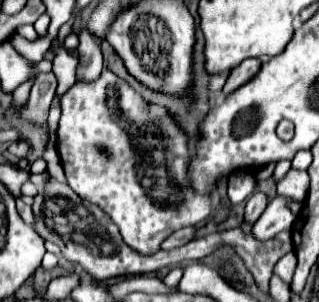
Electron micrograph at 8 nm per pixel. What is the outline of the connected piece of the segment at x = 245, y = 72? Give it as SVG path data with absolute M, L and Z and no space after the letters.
M248 58L248 60L244 60L240 66L236 66L236 68L230 72L230 76L228 76L226 84L224 84L222 94L228 96L228 94L232 94L234 90L238 90L238 86L244 86L244 82L250 82L250 80L258 74L260 66L262 66L262 62L260 62L258 58Z

